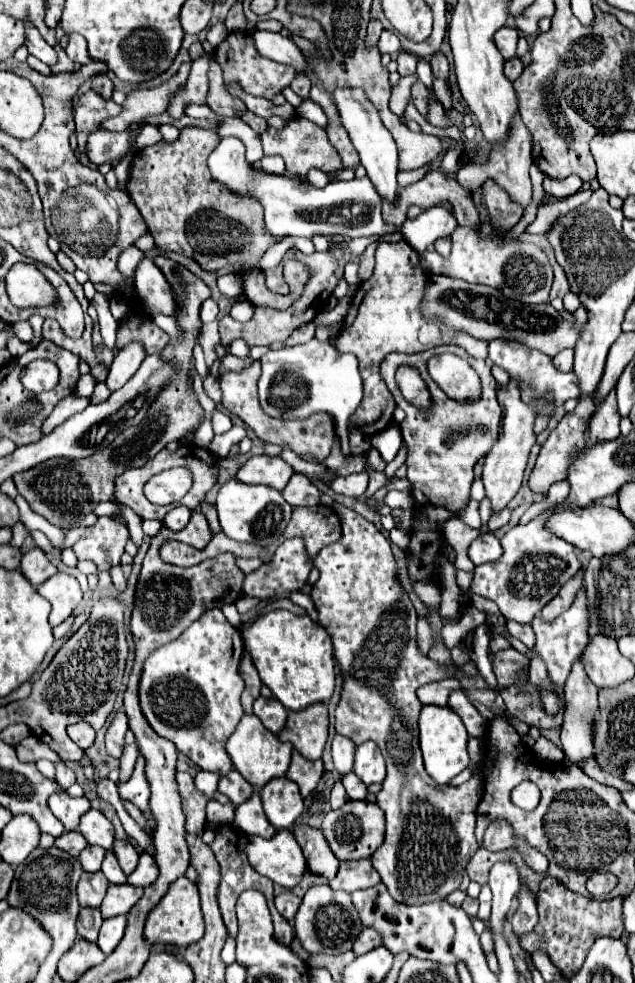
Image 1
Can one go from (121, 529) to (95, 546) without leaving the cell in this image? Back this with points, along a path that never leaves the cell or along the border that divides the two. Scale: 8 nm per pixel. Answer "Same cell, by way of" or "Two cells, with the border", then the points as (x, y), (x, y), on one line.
Same cell, by way of (112, 529)

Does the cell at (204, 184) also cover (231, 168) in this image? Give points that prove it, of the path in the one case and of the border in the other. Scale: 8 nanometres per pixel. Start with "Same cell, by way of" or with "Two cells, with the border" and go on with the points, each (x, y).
Two cells, with the border (221, 138), (220, 144), (210, 153), (207, 160), (208, 169), (212, 177), (239, 196), (252, 196), (258, 199), (263, 205), (263, 213)

